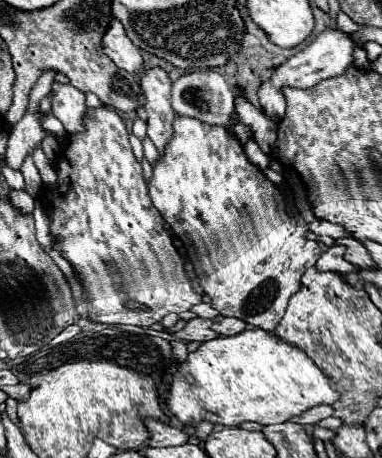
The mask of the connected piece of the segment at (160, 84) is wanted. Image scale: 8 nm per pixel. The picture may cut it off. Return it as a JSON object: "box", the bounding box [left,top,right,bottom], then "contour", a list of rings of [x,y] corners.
{"box":[140,67,176,155],"contour":[[[154,67],[142,75],[140,87],[146,97],[144,109],[148,113],[148,137],[156,145],[158,153],[164,155],[164,149],[172,139],[172,123],[176,119],[170,105],[172,81],[164,69]]]}

